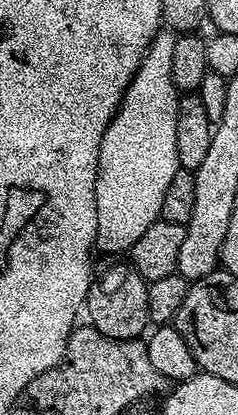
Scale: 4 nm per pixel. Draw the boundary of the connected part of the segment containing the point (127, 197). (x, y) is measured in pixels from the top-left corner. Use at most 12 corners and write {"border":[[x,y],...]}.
{"border":[[158,31],[99,149],[96,250],[128,252],[179,170]]}

